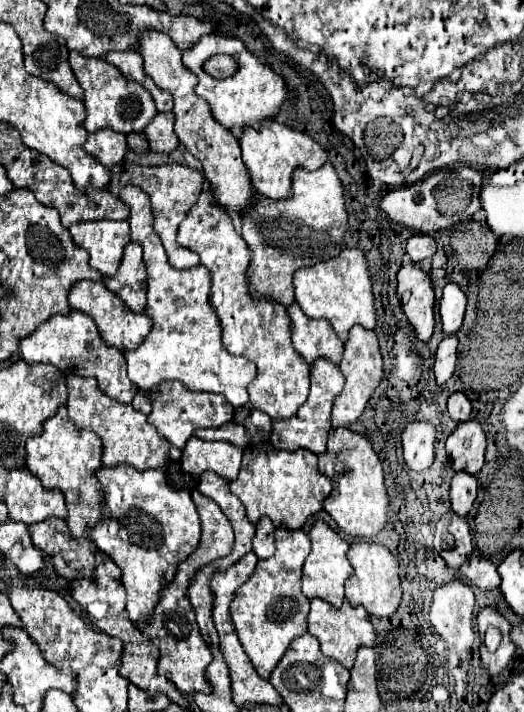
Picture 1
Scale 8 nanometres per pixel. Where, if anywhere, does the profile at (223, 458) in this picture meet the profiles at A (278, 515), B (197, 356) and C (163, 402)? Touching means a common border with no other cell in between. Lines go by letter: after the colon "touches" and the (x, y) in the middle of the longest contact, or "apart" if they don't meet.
A: touches (240, 466)
B: apart
C: touches (186, 442)

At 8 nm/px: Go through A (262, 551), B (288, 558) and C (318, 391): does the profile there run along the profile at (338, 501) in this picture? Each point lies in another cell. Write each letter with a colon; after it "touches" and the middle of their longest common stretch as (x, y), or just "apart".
A: apart
B: apart
C: touches (326, 442)

